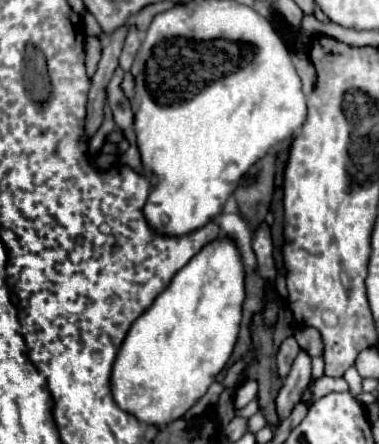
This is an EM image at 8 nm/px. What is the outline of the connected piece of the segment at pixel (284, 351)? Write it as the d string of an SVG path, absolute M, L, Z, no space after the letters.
M286 338L282 344L280 344L280 350L276 354L276 364L278 364L278 374L280 378L286 378L286 374L290 372L290 366L298 354L300 346L294 338Z

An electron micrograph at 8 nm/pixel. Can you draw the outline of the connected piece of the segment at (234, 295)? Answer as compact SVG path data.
M232 240L206 244L132 324L112 368L114 402L138 422L166 426L182 418L226 366L242 320L244 266Z

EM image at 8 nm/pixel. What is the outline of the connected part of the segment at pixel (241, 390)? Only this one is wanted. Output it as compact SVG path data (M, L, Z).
M246 380L238 386L236 390L236 396L234 396L234 406L236 408L242 408L246 406L250 400L254 400L258 394L258 382L256 380Z

